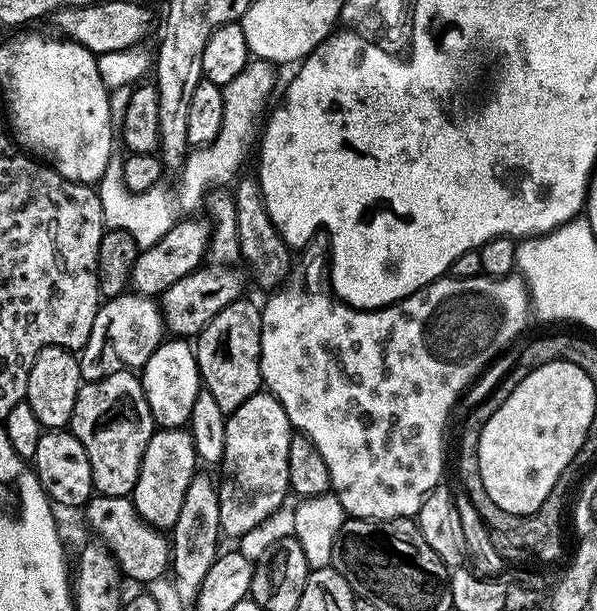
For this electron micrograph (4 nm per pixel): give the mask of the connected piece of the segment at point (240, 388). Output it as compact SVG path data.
M240 297L232 305L220 309L212 321L196 337L194 356L198 362L198 372L202 375L202 386L219 403L220 409L227 413L240 409L248 397L255 395L263 386L260 369L260 337L262 336L262 313L259 304L249 303L246 297Z

